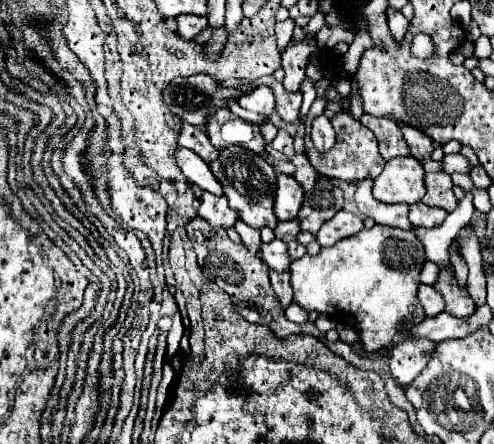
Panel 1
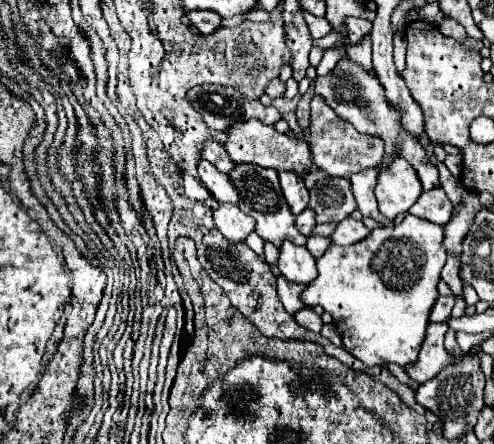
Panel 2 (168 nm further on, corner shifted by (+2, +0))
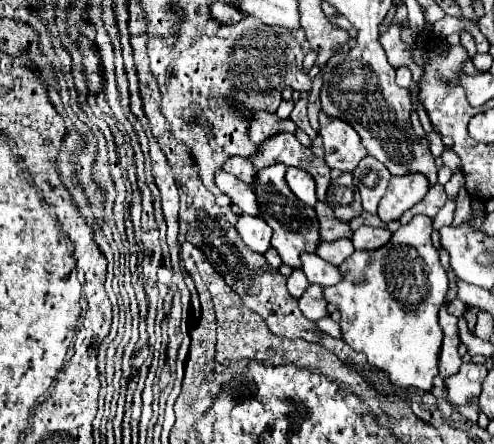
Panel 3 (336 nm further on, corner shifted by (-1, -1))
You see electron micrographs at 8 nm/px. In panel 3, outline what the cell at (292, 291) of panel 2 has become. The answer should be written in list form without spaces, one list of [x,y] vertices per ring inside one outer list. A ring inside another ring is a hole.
[[[309,285],[305,289],[305,293],[299,297],[299,309],[311,321],[317,321],[317,319],[321,319],[321,317],[327,315],[327,311],[325,311],[327,303],[323,301],[321,289],[323,287],[319,287],[319,285]]]

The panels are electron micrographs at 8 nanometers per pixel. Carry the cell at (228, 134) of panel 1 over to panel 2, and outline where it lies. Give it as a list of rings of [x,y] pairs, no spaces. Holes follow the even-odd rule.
[[[248,120],[244,124],[232,126],[228,130],[228,142],[224,146],[236,164],[244,162],[244,164],[256,164],[256,166],[274,168],[274,170],[294,170],[300,176],[306,176],[312,168],[310,146],[306,140],[288,138],[286,134],[280,134],[274,126],[260,124],[260,120]]]

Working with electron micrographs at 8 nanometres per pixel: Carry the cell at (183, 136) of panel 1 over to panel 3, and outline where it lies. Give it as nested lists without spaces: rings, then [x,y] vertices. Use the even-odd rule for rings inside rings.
[[[231,157],[231,159],[227,159],[225,161],[225,165],[223,165],[223,169],[227,171],[227,173],[231,173],[231,175],[235,175],[235,177],[239,177],[241,181],[247,181],[247,183],[251,183],[253,181],[253,165],[245,159],[245,157]]]

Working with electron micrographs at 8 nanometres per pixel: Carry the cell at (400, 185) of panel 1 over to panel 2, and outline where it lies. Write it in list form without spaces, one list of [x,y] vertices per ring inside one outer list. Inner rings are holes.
[[[396,158],[384,172],[380,170],[376,184],[378,210],[388,220],[394,220],[398,214],[408,212],[420,192],[422,184],[418,180],[416,170],[408,164],[408,160]]]

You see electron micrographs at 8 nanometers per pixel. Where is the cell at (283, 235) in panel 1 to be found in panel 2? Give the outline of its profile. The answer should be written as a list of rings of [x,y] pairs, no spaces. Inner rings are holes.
[[[306,208],[302,214],[296,216],[296,226],[298,226],[298,230],[300,230],[304,236],[310,236],[310,234],[312,234],[312,230],[314,230],[314,226],[316,226],[312,208]]]

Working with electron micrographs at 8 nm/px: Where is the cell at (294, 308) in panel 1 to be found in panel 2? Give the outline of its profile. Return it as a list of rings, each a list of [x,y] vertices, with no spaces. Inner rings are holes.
[[[304,308],[302,312],[296,312],[294,314],[294,318],[296,318],[296,322],[300,324],[300,326],[304,326],[304,328],[308,328],[308,330],[312,330],[312,332],[320,332],[322,330],[322,318],[312,310],[312,308]]]

